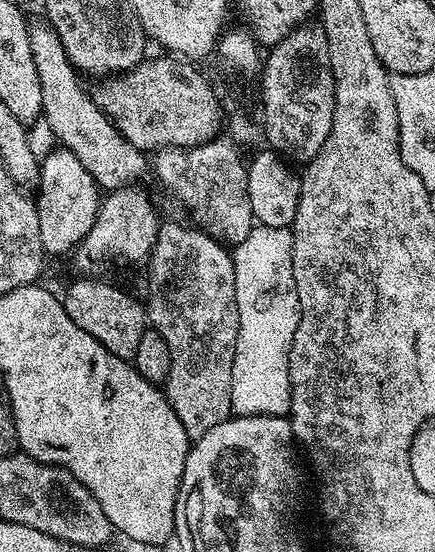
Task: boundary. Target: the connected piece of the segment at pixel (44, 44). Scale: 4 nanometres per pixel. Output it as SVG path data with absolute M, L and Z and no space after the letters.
M41 22L29 24L30 45L36 73L40 73L42 114L48 125L52 125L52 133L56 133L58 143L65 150L76 153L76 161L92 173L103 192L137 184L138 178L148 171L147 156L121 135L109 116L94 102L93 96L82 88L79 72L71 65L68 53L64 53L60 37L49 22Z

